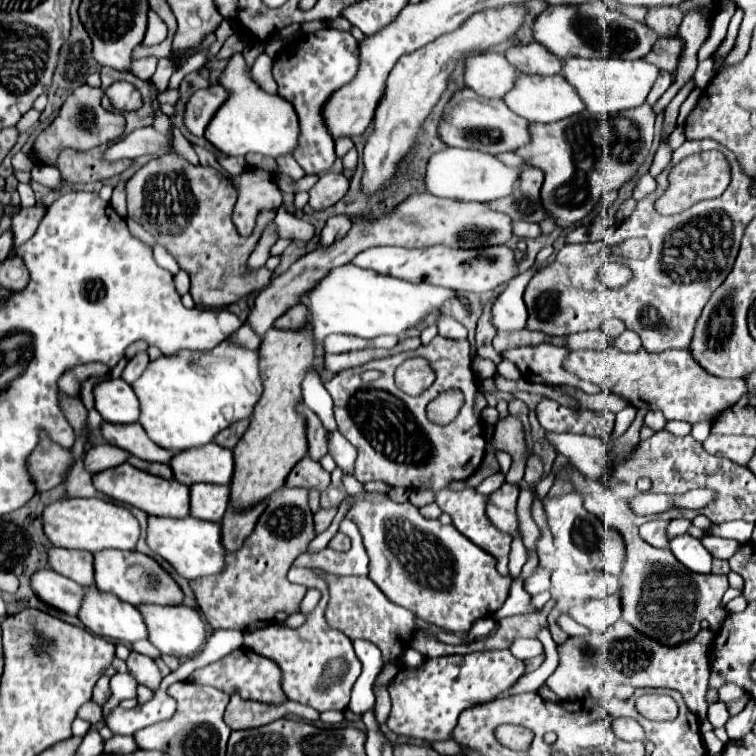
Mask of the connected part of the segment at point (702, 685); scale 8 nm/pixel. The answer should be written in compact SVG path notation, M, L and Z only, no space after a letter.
M615 622L607 632L583 636L583 638L567 638L559 650L559 666L547 678L549 688L561 696L561 700L579 700L587 692L609 684L631 684L633 688L675 688L683 694L689 710L693 710L699 718L707 714L707 682L709 682L709 654L713 650L715 634L709 630L701 630L695 640L685 642L681 646L663 646L645 634L639 634L635 628L627 626L627 622Z

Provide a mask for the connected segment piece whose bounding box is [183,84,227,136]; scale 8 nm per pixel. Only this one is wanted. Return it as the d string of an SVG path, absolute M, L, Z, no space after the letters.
M219 84L191 94L191 98L185 104L185 114L183 114L185 128L195 136L203 136L209 120L213 118L217 108L225 102L225 98L227 98L227 92Z

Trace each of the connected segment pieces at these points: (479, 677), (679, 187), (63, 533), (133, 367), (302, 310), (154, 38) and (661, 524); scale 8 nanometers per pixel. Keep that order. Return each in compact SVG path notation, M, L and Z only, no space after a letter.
M509 650L427 658L419 668L399 664L397 676L389 682L391 714L387 718L387 726L395 734L421 738L427 742L447 740L455 728L455 720L465 708L493 700L499 692L511 688L523 676L523 670L525 664Z
M717 150L697 152L693 156L683 158L679 164L675 164L671 168L667 190L663 192L663 196L659 196L655 200L655 210L659 214L679 214L687 208L691 208L695 202L721 196L727 186L729 186L729 162L727 162L727 158Z
M63 498L51 502L47 510L41 514L43 532L49 538L53 546L61 548L73 548L73 550L87 550L87 552L99 552L105 548L117 548L117 550L135 550L135 544L139 540L139 522L135 516L119 504L101 500L101 498Z
M137 352L137 354L127 362L121 378L123 378L127 384L133 384L133 382L143 374L143 370L147 368L147 364L149 364L147 352Z
M295 304L275 322L275 328L279 330L301 330L303 326L307 326L307 308L303 304Z
M149 10L149 22L147 22L147 32L145 32L143 44L147 44L147 46L159 44L159 42L165 40L165 36L167 36L165 22L153 10Z
M653 520L653 522L645 522L641 528L639 528L639 536L655 546L655 548L667 548L669 542L667 542L667 536L665 536L665 528L667 528L667 520Z

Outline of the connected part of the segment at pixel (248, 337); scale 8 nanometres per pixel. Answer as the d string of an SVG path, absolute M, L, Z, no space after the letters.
M243 324L239 330L233 332L229 339L233 343L251 348L251 350L259 350L259 344L261 344L261 338L257 334L253 334L253 330L247 324Z

